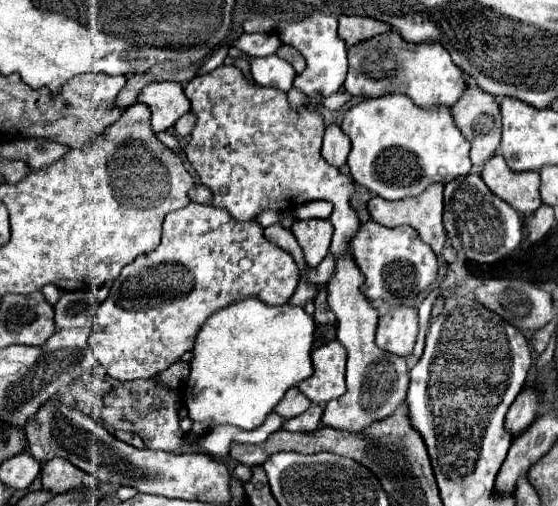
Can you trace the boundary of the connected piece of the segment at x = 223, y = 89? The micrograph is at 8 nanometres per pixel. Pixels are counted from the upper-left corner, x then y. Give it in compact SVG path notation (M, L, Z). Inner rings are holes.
M221 65L211 73L197 75L185 85L185 95L191 101L191 111L195 113L195 127L185 143L185 155L195 167L201 183L211 189L213 193L213 207L227 209L235 221L255 221L257 215L265 209L273 211L291 211L297 205L307 201L331 201L333 212L329 221L334 227L331 253L339 257L343 249L349 245L353 235L359 231L359 217L355 209L349 205L349 197L353 195L355 187L353 181L343 175L337 167L329 165L321 155L321 141L325 123L321 113L309 105L293 107L287 101L287 93L273 89L273 87L259 87L249 81L241 69Z

